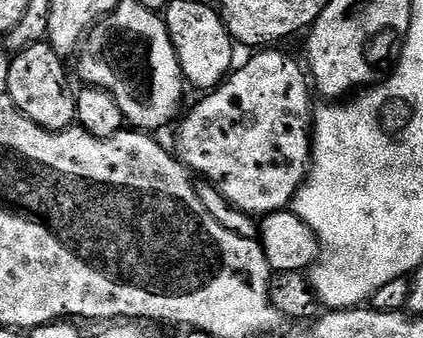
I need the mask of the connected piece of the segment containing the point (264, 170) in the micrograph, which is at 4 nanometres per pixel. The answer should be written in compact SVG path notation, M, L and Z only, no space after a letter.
M268 47L263 51L256 51L251 54L252 58L239 67L233 68L228 78L224 80L219 89L214 89L203 94L204 97L188 114L183 114L179 122L180 130L176 133L176 149L174 153L182 162L185 169L191 171L197 178L203 179L207 184L212 185L221 195L224 196L234 209L241 209L244 213L253 215L267 215L269 213L278 213L287 210L291 206L293 197L304 184L304 179L308 175L310 162L312 160L312 122L314 120L314 104L312 105L313 90L310 88L310 77L306 72L305 66L300 65L292 57L287 57L284 53L279 53L279 48Z

